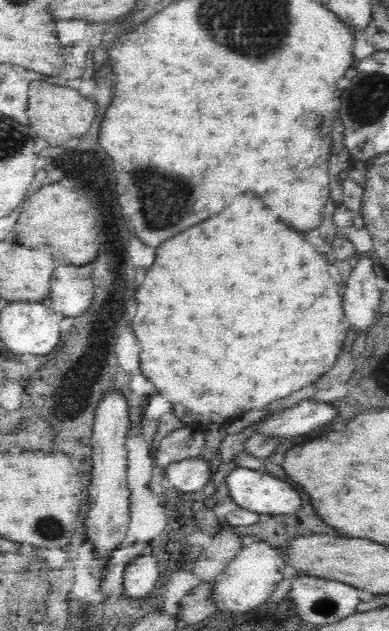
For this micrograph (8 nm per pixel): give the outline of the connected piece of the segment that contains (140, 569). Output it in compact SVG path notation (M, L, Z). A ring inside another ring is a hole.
M148 552L135 557L125 567L123 592L131 599L143 600L155 588L160 573L157 557Z

